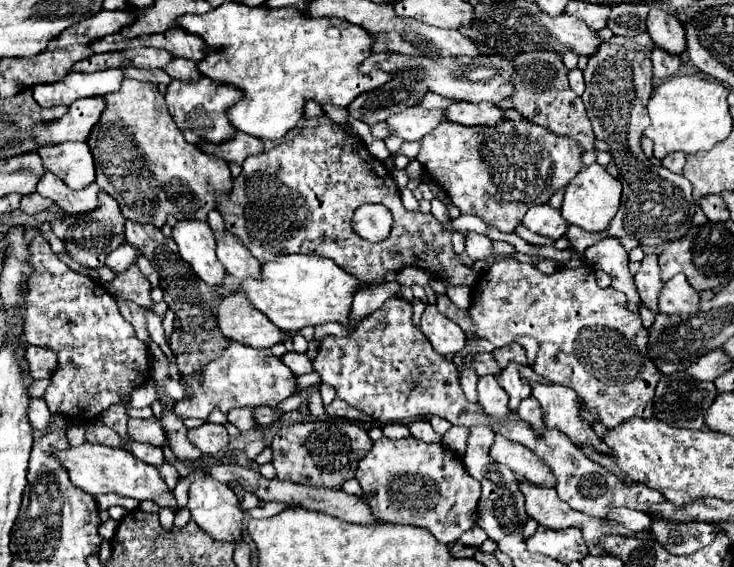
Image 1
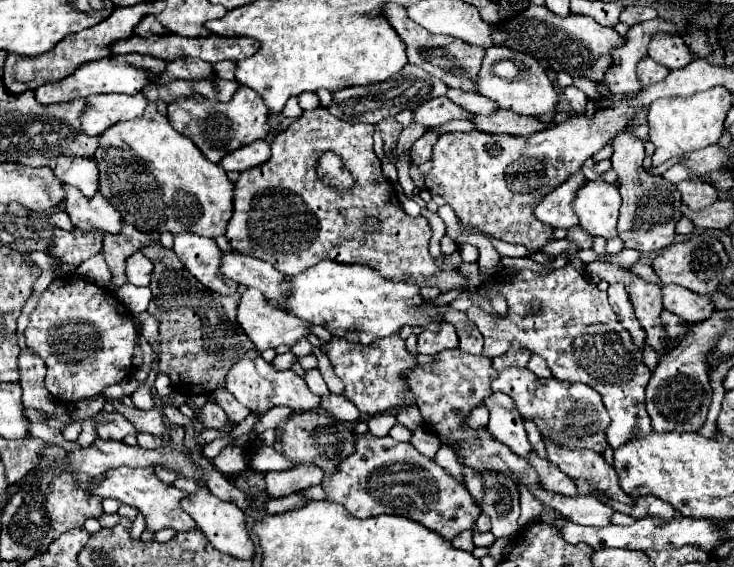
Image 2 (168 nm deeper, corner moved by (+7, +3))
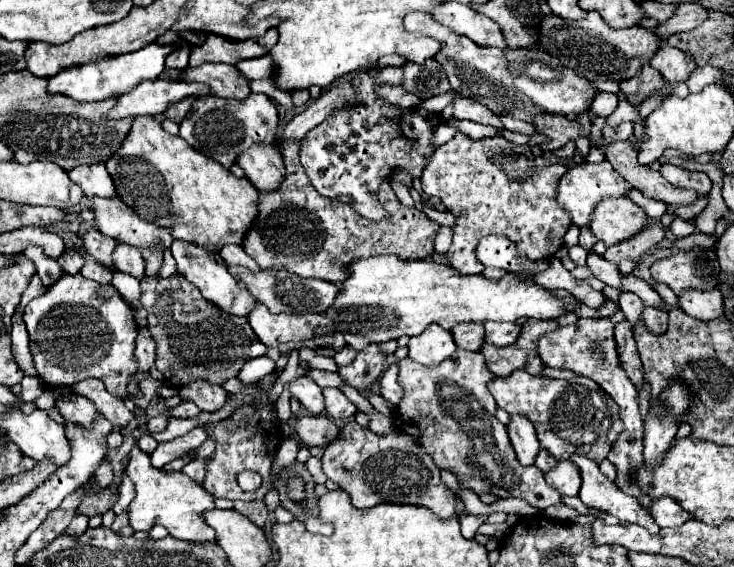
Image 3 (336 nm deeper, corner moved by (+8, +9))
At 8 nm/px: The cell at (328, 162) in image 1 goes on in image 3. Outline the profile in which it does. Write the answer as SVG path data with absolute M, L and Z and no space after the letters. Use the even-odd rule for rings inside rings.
M283 141L281 157L285 161L285 177L277 191L259 191L257 217L243 237L241 247L261 267L285 269L301 277L317 277L331 283L345 279L343 267L371 255L399 255L403 259L429 259L439 225L419 209L399 203L391 185L385 181L379 187L379 203L389 213L389 219L379 223L363 219L353 207L319 195L311 187L303 165L299 163L299 143Z

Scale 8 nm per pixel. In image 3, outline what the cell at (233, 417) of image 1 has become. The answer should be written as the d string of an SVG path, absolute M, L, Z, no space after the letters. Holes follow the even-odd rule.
M181 401L181 405L169 409L171 417L197 417L199 413L201 413L199 407L195 407L195 403L191 401Z

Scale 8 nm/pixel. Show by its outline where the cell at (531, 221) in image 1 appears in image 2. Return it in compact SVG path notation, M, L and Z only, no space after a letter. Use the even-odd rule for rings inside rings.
M574 173L566 183L556 187L548 197L544 197L544 201L540 201L540 205L536 205L534 213L538 221L548 223L552 227L560 227L560 229L576 227L578 215L572 209L572 201L576 199L578 189L586 183L588 183L586 175Z

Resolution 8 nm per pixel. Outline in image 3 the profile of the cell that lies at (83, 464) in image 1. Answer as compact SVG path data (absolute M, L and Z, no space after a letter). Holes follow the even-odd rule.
M137 445L131 451L129 467L127 467L129 479L133 481L136 496L129 506L130 526L135 531L149 531L153 525L163 525L167 531L185 541L215 541L215 531L203 521L203 511L213 509L213 495L207 493L199 483L189 479L183 473L167 473L163 469L157 469L151 465L151 457L141 451Z

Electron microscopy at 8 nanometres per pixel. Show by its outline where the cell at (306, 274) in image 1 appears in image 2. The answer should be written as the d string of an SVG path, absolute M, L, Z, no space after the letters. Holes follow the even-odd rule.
M322 261L320 265L304 271L300 277L286 277L282 287L296 289L292 297L288 297L288 311L312 325L324 327L330 335L352 343L372 343L380 337L398 333L404 325L438 333L440 323L444 321L438 307L422 309L426 299L422 299L418 285L388 279L376 269L360 263L344 265L336 261Z

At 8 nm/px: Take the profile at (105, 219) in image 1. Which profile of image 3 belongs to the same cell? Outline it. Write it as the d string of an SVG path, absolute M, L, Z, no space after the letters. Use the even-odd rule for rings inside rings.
M71 247L71 249L67 249L67 251L59 257L61 269L63 269L65 273L69 273L69 275L79 273L79 269L83 267L83 263L85 263L85 257L83 257L83 249L81 249L81 247Z

